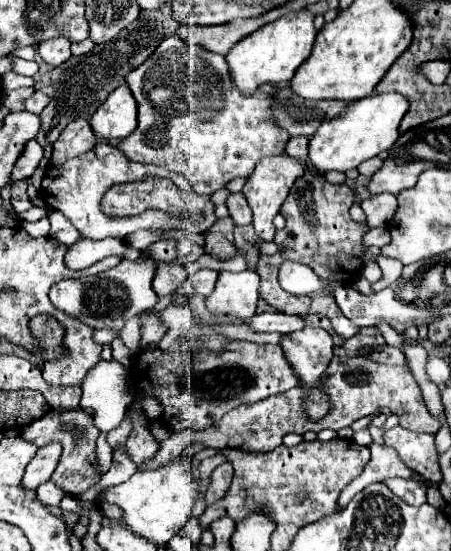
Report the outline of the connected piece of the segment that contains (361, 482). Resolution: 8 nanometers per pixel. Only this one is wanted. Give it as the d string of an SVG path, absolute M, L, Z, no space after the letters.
M370 444L370 450L372 450L372 458L370 462L366 464L364 472L354 478L354 482L350 482L342 494L340 494L340 506L338 508L344 508L352 494L358 494L360 490L364 490L364 486L372 484L372 482L384 482L386 478L392 478L392 476L398 476L398 478L412 478L414 470L408 468L402 458L398 456L398 452L390 446L378 446L378 444Z

